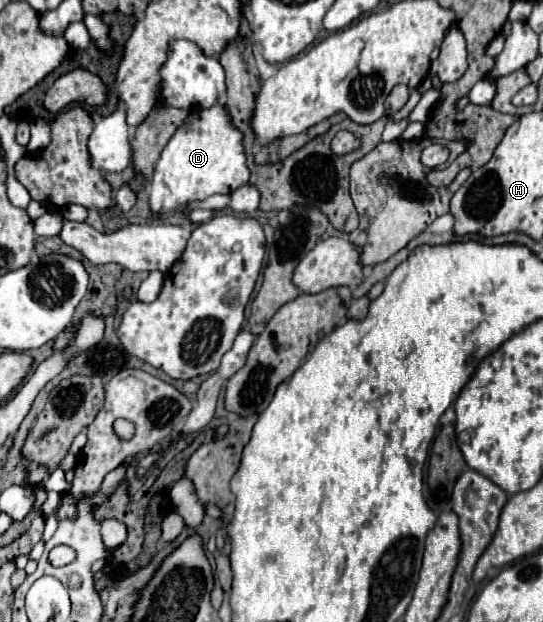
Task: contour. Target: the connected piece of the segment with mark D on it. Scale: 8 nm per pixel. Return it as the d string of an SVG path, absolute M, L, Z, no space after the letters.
M215 105L207 111L203 111L203 109L191 111L189 119L175 131L175 135L171 137L171 141L167 143L167 147L163 149L163 153L155 165L155 173L153 173L151 187L149 187L149 207L151 207L153 215L159 217L167 211L177 211L195 199L201 201L211 195L231 195L231 191L239 189L241 185L247 185L249 169L245 165L241 139L243 139L243 135L239 135L239 131L235 131L235 127L231 127L231 119L227 119L225 107Z

